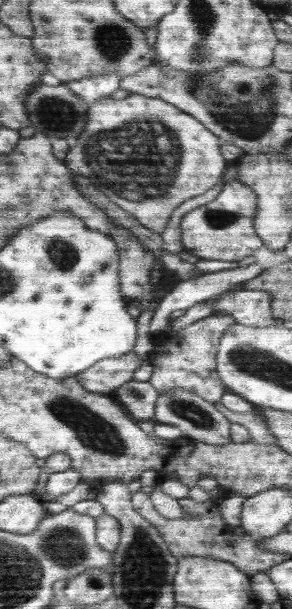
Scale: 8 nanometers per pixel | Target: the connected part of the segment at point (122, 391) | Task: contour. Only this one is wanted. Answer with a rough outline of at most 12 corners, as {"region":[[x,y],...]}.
{"region":[[130,380],[112,397],[136,421],[155,421],[158,392]]}

